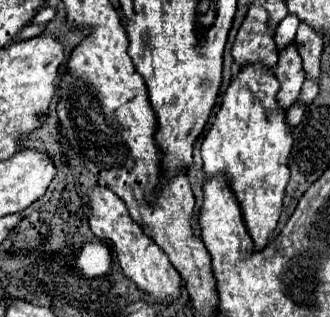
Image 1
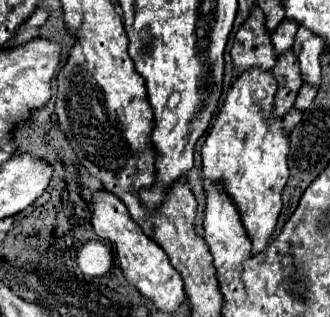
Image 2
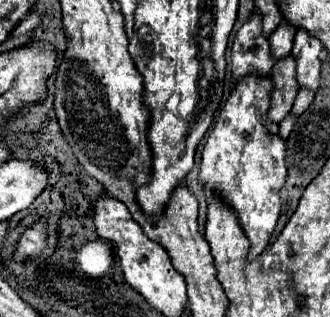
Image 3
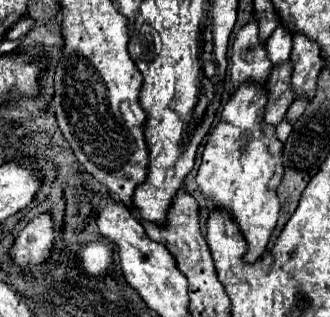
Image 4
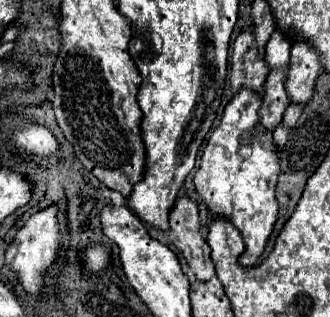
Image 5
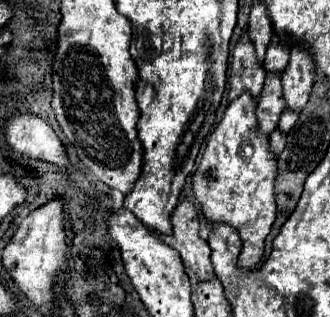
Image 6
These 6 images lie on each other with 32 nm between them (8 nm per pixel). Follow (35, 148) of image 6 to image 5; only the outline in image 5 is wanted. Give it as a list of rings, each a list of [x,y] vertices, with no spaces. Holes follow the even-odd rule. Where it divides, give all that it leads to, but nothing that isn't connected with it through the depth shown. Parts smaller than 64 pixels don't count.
[[[28,124],[24,130],[18,130],[14,134],[14,144],[18,150],[26,150],[30,154],[56,154],[58,152],[58,142],[54,134],[46,126],[38,124]]]

